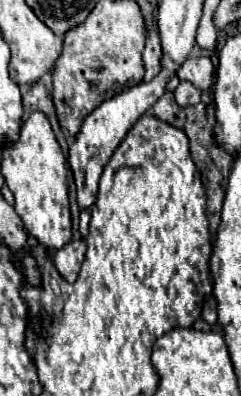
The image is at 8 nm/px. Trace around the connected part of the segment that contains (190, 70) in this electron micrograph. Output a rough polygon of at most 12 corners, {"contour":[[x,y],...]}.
{"contour":[[188,57],[178,77],[200,91],[210,91],[210,57]]}

